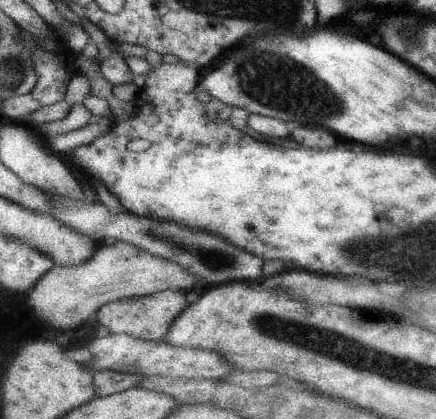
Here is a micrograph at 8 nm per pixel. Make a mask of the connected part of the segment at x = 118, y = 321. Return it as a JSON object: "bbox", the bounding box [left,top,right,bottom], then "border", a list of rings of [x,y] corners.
{"bbox":[96,290,188,342],"border":[[[162,290],[140,297],[129,297],[108,302],[96,310],[97,322],[111,334],[126,334],[133,338],[159,342],[163,334],[172,326],[175,316],[188,306],[182,290]]]}

